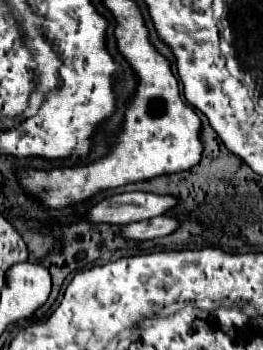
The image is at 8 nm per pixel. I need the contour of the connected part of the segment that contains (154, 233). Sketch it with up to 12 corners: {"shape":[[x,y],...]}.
{"shape":[[173,215],[153,217],[123,227],[127,239],[165,237],[181,227]]}

